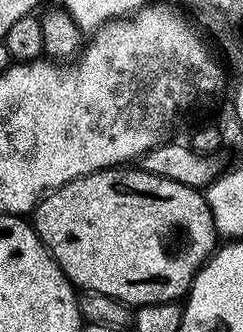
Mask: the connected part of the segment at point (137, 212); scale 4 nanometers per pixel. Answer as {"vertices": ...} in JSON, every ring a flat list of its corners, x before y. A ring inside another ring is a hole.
{"vertices":[[143,167,103,169,58,187,53,193,48,193,38,202,30,214,30,224,50,251,50,255,58,263,58,267,62,267,62,271,77,290,110,295,129,307,153,305,159,301,179,302,192,288,192,280,196,278,198,270,208,262,209,257,218,248,218,234,214,227,214,215,208,206,207,196,194,187,186,187,186,183,174,183,174,179,162,179,162,175,150,175]]}

